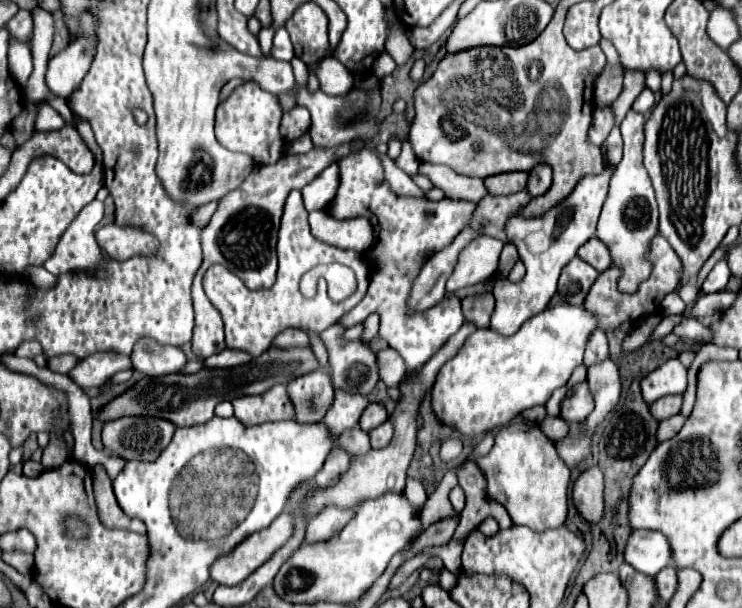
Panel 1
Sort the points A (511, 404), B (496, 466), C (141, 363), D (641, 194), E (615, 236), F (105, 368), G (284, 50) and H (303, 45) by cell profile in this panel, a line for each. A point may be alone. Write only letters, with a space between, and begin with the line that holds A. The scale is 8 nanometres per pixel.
A
B
C
D E
F
G
H

